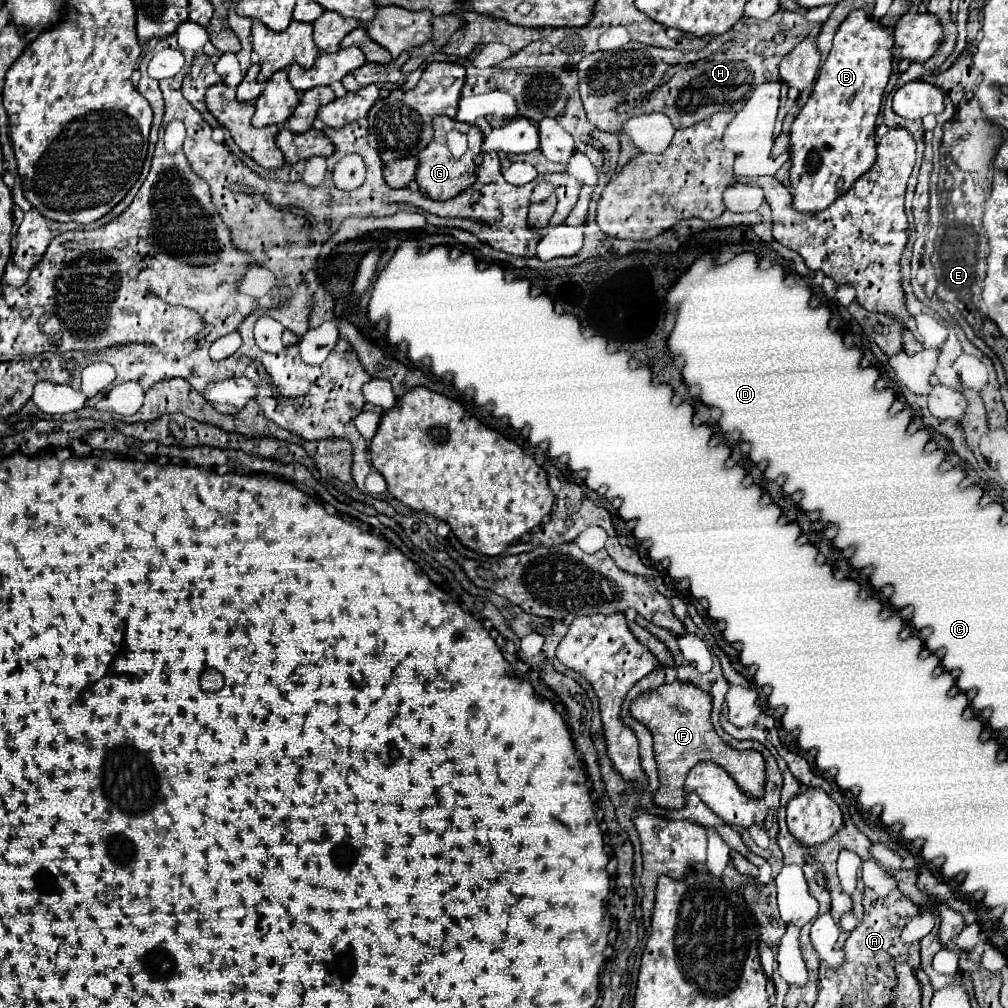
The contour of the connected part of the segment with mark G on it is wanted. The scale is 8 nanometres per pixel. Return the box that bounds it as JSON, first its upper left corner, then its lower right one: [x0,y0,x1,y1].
[417,117,483,201]

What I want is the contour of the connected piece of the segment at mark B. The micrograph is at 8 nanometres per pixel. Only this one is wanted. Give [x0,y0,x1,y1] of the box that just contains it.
[791,9,893,211]

